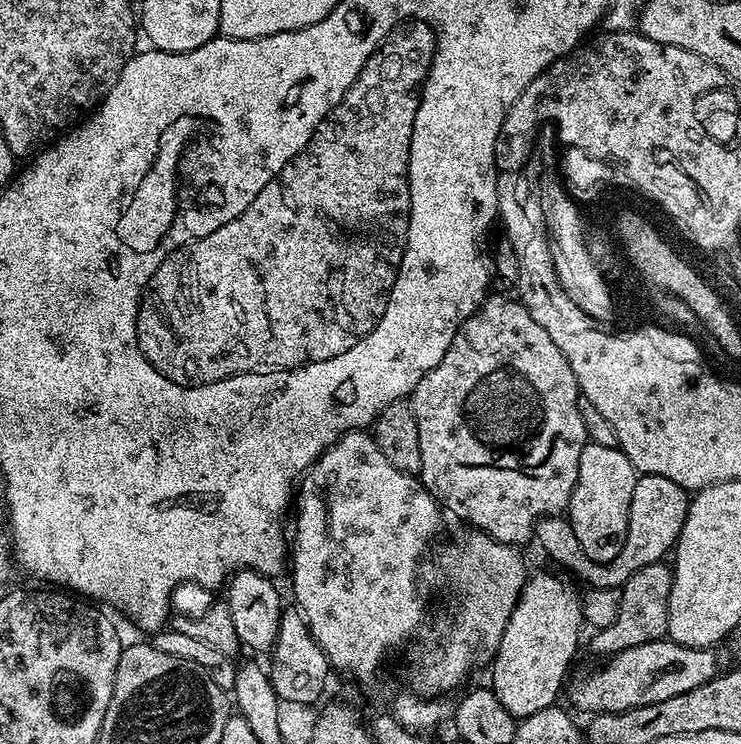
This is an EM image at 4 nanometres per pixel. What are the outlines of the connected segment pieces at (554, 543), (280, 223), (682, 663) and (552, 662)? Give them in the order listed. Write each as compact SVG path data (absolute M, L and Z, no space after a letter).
M641 475L634 486L634 498L630 498L630 522L626 530L626 542L622 546L622 550L618 550L616 557L608 564L599 564L590 558L586 558L586 554L578 546L578 538L574 538L574 530L572 529L571 522L563 515L544 516L536 523L534 540L535 543L540 543L541 550L544 551L554 563L561 564L564 568L569 568L569 570L573 572L571 575L575 577L577 581L585 580L585 585L594 588L620 588L624 581L630 578L630 574L642 570L642 566L661 563L661 561L665 559L664 555L666 555L667 552L669 555L669 553L675 549L676 539L680 537L680 531L686 522L689 499L689 493L685 491L685 489L679 488L674 482L670 482L670 478Z
M405 20L403 24L397 24L392 29L392 33L383 42L376 45L371 58L360 67L360 72L356 75L352 85L345 91L344 108L340 108L340 116L336 116L336 120L332 120L332 124L328 124L328 128L324 128L324 132L320 132L320 136L316 136L316 144L312 144L312 148L308 148L308 156L300 156L300 160L296 160L296 164L292 164L292 168L284 168L284 176L274 177L256 195L254 202L250 202L250 206L246 206L246 210L242 210L242 214L238 214L238 218L218 226L218 230L214 230L202 238L188 241L180 248L174 249L161 262L156 273L148 280L148 286L144 290L144 295L140 298L140 309L136 315L134 344L164 377L176 384L199 386L201 384L213 384L226 379L227 376L235 376L241 372L258 372L263 364L296 364L296 360L320 360L320 356L332 356L332 352L344 352L344 348L348 348L348 344L352 344L352 340L356 340L356 336L360 336L360 332L364 332L364 328L372 328L372 320L376 320L376 316L380 316L380 308L384 308L384 292L388 292L388 284L392 284L392 272L396 272L396 260L400 260L400 240L404 240L404 224L408 224L408 188L404 188L404 156L408 156L408 132L412 132L412 108L418 108L420 105L418 93L433 69L432 59L435 53L436 34L426 21Z
M667 638L642 642L642 646L630 646L630 650L607 657L601 663L604 665L589 676L580 676L573 684L571 681L566 696L568 692L577 713L621 712L634 706L650 706L650 702L662 702L712 680L719 669L714 655L713 649L686 647Z
M540 572L525 579L510 622L506 622L502 642L490 661L492 693L514 717L523 718L553 707L556 695L561 695L565 687L564 678L580 644L580 627L586 624L581 593L576 593L577 585L568 580L552 572Z

